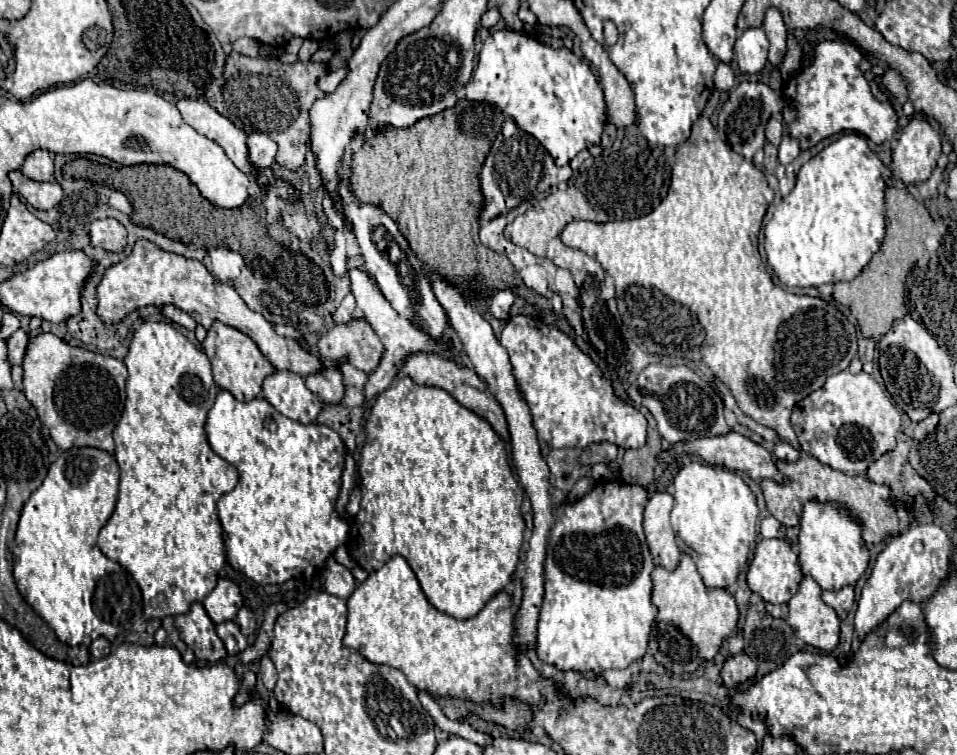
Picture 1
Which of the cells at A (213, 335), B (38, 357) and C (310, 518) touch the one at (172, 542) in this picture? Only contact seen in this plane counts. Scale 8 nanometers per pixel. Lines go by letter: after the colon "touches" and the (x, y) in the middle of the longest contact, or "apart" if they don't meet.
A: touches (210, 367)
B: touches (124, 405)
C: touches (225, 461)

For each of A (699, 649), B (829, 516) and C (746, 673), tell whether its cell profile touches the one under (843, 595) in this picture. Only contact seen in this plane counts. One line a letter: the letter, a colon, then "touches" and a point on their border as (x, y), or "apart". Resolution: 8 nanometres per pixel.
A: apart
B: touches (838, 589)
C: apart

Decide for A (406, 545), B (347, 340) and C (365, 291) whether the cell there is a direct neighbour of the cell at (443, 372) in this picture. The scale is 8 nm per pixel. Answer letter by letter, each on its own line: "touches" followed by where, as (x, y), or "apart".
A: touches (458, 402)
B: apart
C: touches (428, 351)

